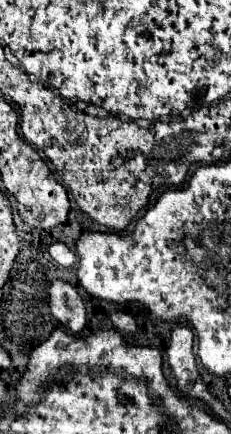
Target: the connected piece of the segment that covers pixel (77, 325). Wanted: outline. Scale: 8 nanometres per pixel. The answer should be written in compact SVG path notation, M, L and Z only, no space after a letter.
M54 281L48 299L50 311L56 321L70 333L80 333L86 327L86 309L78 291L64 281Z

